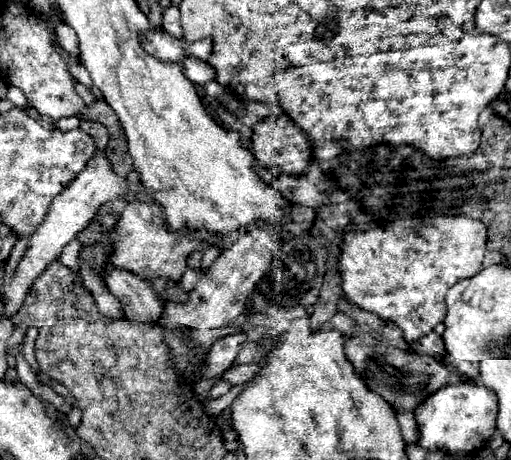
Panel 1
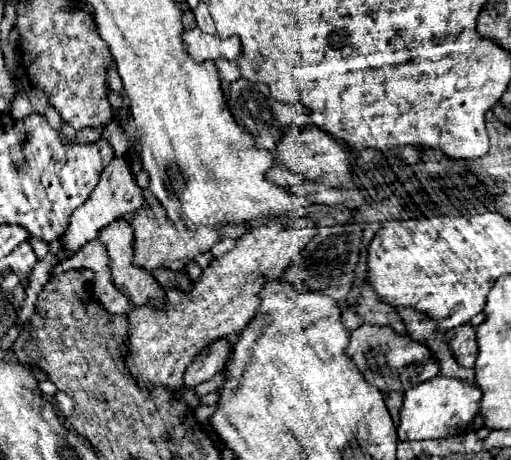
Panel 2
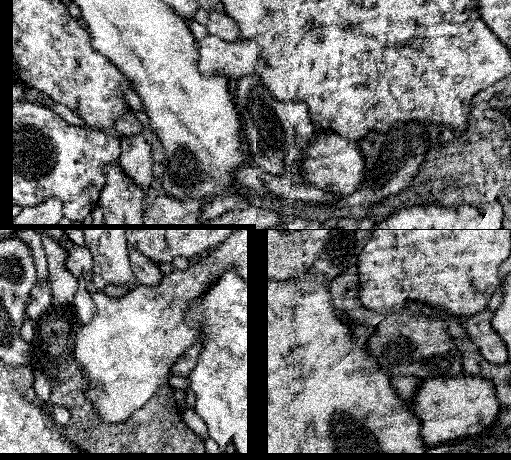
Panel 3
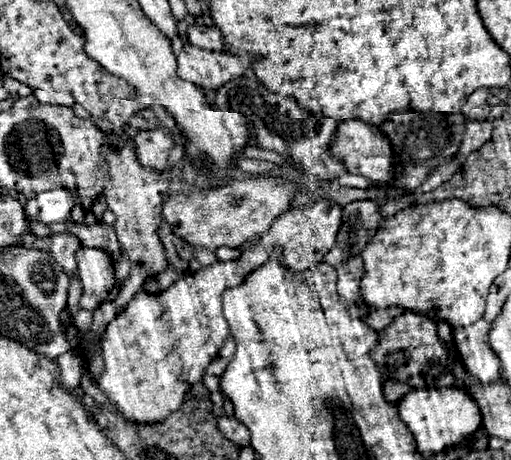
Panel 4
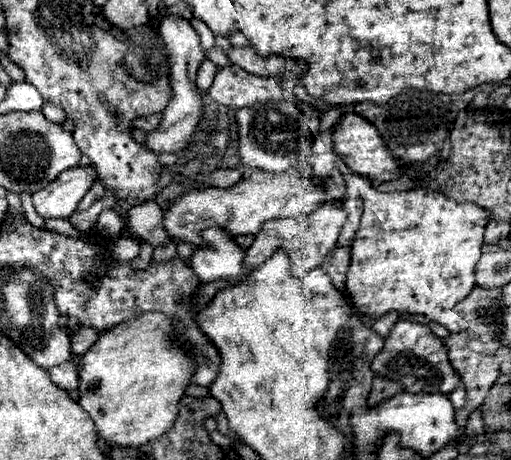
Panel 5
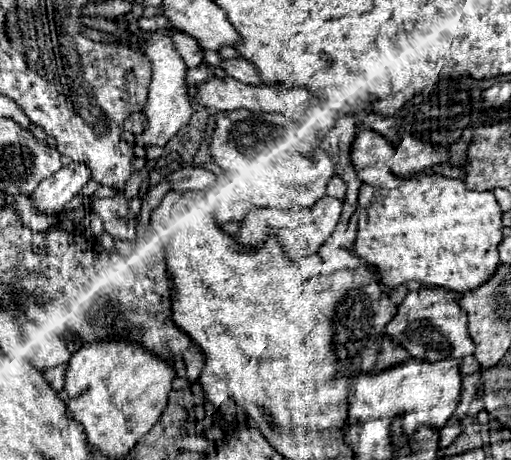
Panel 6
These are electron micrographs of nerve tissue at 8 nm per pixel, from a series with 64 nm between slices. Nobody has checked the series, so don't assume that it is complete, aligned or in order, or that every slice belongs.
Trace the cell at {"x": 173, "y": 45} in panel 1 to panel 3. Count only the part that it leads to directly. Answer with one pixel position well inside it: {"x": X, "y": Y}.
{"x": 236, "y": 60}

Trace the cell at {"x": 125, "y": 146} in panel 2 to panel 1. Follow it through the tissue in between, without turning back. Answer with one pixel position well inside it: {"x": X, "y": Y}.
{"x": 100, "y": 134}

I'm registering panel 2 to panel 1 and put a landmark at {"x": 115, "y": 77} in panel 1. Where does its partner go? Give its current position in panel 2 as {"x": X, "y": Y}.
{"x": 141, "y": 70}

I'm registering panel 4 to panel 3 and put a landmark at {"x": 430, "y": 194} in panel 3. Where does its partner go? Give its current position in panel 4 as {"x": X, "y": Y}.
{"x": 457, "y": 192}

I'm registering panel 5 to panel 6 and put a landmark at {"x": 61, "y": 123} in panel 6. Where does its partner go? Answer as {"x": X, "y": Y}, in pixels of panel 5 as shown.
{"x": 78, "y": 114}

